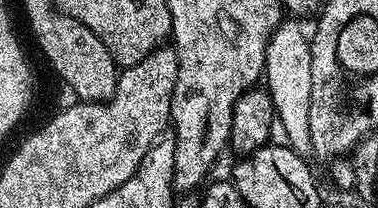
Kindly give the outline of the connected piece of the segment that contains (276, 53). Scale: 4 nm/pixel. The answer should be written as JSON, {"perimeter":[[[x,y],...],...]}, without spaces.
{"perimeter":[[[283,21],[270,35],[266,46],[266,70],[264,87],[270,92],[276,120],[284,125],[288,133],[289,146],[303,157],[311,154],[308,133],[308,105],[312,101],[312,61],[310,60],[310,39],[302,32],[301,22]]]}

